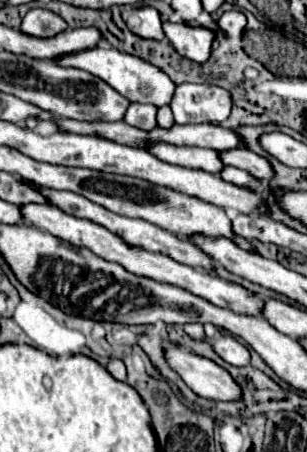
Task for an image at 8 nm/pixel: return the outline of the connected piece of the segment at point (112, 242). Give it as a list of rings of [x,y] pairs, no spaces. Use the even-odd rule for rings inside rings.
[[[23,205],[21,207],[21,213],[25,213],[25,223],[37,227],[37,229],[43,229],[47,233],[53,233],[55,237],[63,239],[63,241],[69,241],[71,245],[75,247],[87,247],[91,249],[93,253],[97,253],[99,257],[105,257],[107,261],[115,261],[119,265],[123,265],[129,273],[133,275],[139,275],[139,277],[149,277],[149,279],[155,279],[155,281],[161,281],[161,283],[169,283],[169,285],[177,285],[181,289],[187,289],[191,291],[193,295],[197,297],[203,297],[207,299],[209,303],[213,305],[219,305],[219,307],[225,307],[225,309],[231,309],[235,313],[243,313],[243,315],[259,315],[261,313],[261,305],[263,305],[263,299],[259,299],[257,295],[249,293],[247,289],[243,289],[241,285],[235,285],[231,281],[225,281],[221,277],[217,277],[215,273],[205,273],[203,269],[195,269],[195,267],[189,267],[189,265],[183,265],[183,263],[177,263],[175,259],[171,259],[169,255],[163,255],[163,253],[153,253],[153,251],[147,251],[143,247],[137,247],[137,245],[129,245],[125,243],[119,235],[111,233],[109,229],[93,223],[93,221],[85,221],[85,219],[79,219],[79,217],[73,217],[73,215],[67,215],[63,213],[59,207],[55,205]]]

